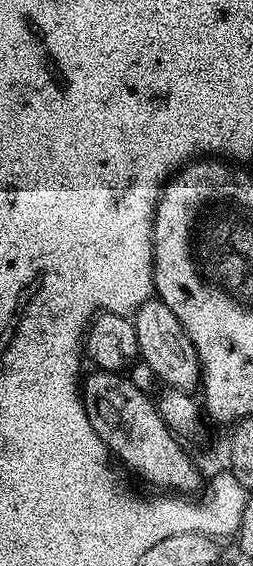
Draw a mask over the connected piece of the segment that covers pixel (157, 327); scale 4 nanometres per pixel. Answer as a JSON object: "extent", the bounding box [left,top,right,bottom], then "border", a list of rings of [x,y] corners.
{"extent":[133,296,202,392],"border":[[[151,296],[133,315],[136,336],[138,337],[138,352],[145,369],[151,370],[159,383],[171,386],[177,390],[194,392],[199,389],[202,376],[202,365],[198,359],[196,348],[184,332],[182,322],[176,320],[176,312],[168,308],[156,296]]]}

